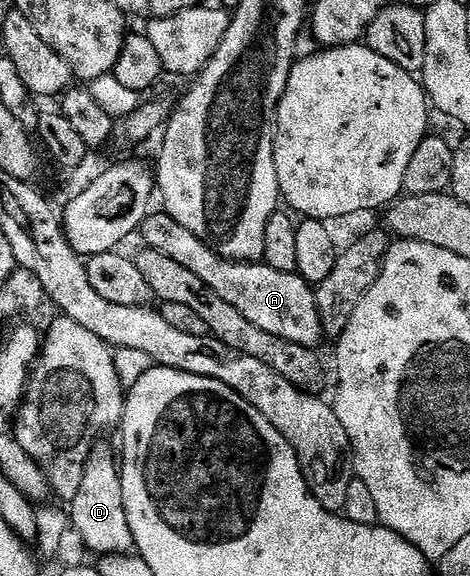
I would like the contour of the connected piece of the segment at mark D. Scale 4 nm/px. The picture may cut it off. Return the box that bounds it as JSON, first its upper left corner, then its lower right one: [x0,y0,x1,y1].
[69,443,135,555]

